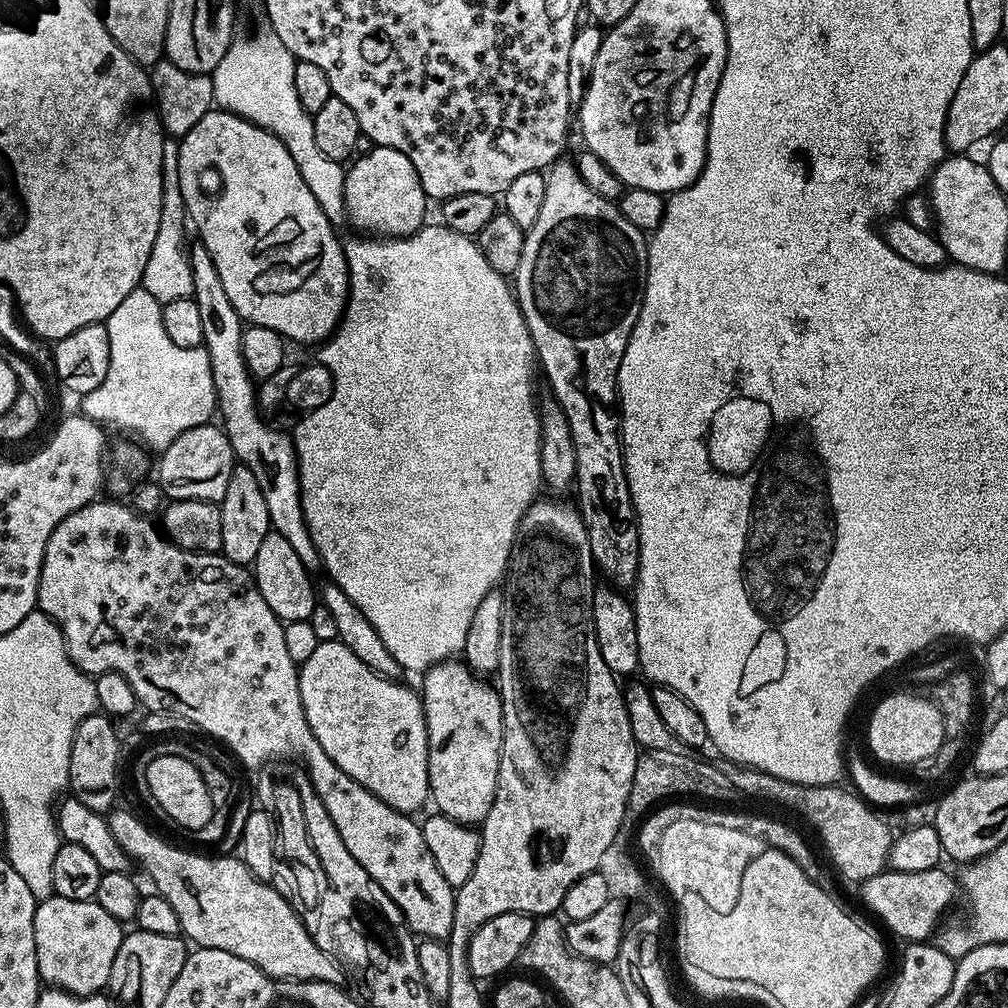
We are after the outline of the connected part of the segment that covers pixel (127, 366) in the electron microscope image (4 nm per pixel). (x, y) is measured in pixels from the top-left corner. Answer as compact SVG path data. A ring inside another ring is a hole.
M128 302L114 310L106 323L110 334L110 370L106 370L106 378L102 386L98 386L98 390L83 393L79 397L79 411L83 415L101 426L113 424L114 427L121 428L124 434L135 438L148 450L168 448L170 442L174 442L174 438L178 438L186 430L194 430L194 426L209 423L211 416L208 415L217 411L216 388L212 384L208 351L203 346L197 350L174 346L174 342L166 338L159 311L135 312Z

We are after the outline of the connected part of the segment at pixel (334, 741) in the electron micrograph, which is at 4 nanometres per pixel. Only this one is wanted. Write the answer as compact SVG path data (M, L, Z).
M326 640L319 646L318 650L314 650L314 654L310 654L310 658L306 658L306 662L299 665L300 673L300 693L302 694L302 706L306 714L306 722L310 726L310 730L314 734L314 738L318 738L318 746L322 746L322 750L326 750L326 754L330 754L332 761L350 778L354 778L354 782L358 782L366 790L370 790L370 794L374 794L382 802L386 802L394 810L416 814L416 811L430 800L428 791L428 731L426 730L426 722L424 721L424 705L421 697L416 696L410 689L404 685L404 682L395 680L387 680L385 676L379 676L374 670L370 670L370 666L366 666L366 662L362 662L362 658L357 658L345 644L339 640Z

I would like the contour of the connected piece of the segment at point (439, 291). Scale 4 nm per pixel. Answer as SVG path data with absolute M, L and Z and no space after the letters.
M429 223L429 224L428 224L428 225L427 225L427 226L423 226L423 227L420 227L420 228L419 228L419 229L418 229L418 231L416 231L416 232L415 232L415 233L413 233L413 235L412 235L412 236L401 236L401 237L399 237L399 238L360 238L360 239L364 239L364 240L347 240L347 239L345 239L345 240L344 240L344 241L343 241L343 246L344 246L344 257L345 257L345 258L346 258L346 262L347 262L347 263L348 263L348 304L347 304L347 306L346 306L346 307L345 307L345 308L344 308L344 316L343 316L343 317L342 317L342 319L341 319L341 320L340 320L340 325L338 325L338 326L337 326L337 328L336 328L336 331L335 331L335 333L334 333L334 334L333 334L333 335L331 335L331 336L329 336L329 337L328 337L328 339L327 339L327 340L325 340L325 341L323 341L323 343L321 343L321 344L320 344L320 345L319 345L319 348L318 348L318 351L320 351L320 356L318 356L318 360L319 360L319 363L322 363L322 364L325 364L325 365L326 365L326 367L328 367L328 369L329 369L329 370L330 370L330 374L331 374L331 375L332 375L332 377L333 377L333 378L334 378L334 394L333 394L333 395L332 395L332 397L331 397L331 398L330 398L330 402L326 402L326 406L318 406L318 410L314 410L314 411L313 411L313 412L309 412L309 413L307 413L307 414L305 414L305 415L303 415L303 416L301 416L301 417L300 417L300 419L299 419L299 421L298 421L298 423L297 423L297 424L296 424L296 425L295 425L295 428L294 428L294 443L295 443L295 445L296 445L296 461L297 461L297 462L298 462L298 466L299 466L299 467L300 467L300 497L301 497L301 498L302 498L302 508L303 508L303 510L304 510L304 517L305 517L305 518L306 518L306 526L307 526L307 527L308 527L308 529L309 529L309 530L310 530L310 534L311 534L311 535L312 535L312 537L313 537L313 538L314 538L314 544L315 544L315 545L316 545L316 546L318 546L318 554L319 554L319 555L320 555L320 563L321 563L321 565L322 565L322 568L323 568L323 571L324 571L324 572L325 572L325 573L326 573L326 572L327 572L327 571L328 571L328 577L327 577L327 579L328 579L328 580L329 580L329 581L331 581L331 583L333 583L333 584L336 584L336 585L337 585L337 586L339 586L339 588L341 588L341 589L342 589L342 590L346 590L346 598L350 598L350 602L354 602L354 606L358 606L358 610L362 610L362 614L366 614L366 618L367 618L367 619L368 619L368 621L370 621L370 626L374 626L374 630L378 630L378 635L380 635L380 636L381 636L381 638L382 638L382 643L384 643L384 644L385 644L385 645L386 645L386 650L390 650L390 654L394 654L394 658L398 658L398 662L399 662L399 663L400 663L400 667L401 667L401 669L403 669L403 671L404 671L404 672L405 672L405 673L408 673L408 672L417 672L417 674L423 674L423 673L425 673L425 672L427 672L427 671L428 671L428 669L429 669L429 668L432 668L432 667L434 667L434 665L436 665L436 664L441 664L441 663L442 663L442 661L443 661L443 660L450 660L450 659L453 659L453 657L455 657L455 656L456 656L456 655L457 655L457 654L460 654L460 653L463 653L463 651L464 651L464 643L465 643L465 642L466 642L466 630L470 630L470 618L474 618L474 610L478 610L478 604L479 604L479 603L480 603L480 602L482 602L482 598L486 598L486 594L487 594L487 593L488 593L488 592L491 592L491 591L493 591L493 589L495 589L495 588L496 588L496 587L497 587L497 585L499 585L499 584L500 584L500 583L501 583L501 581L503 581L503 580L504 580L504 579L505 579L505 576L506 576L506 573L507 573L507 570L508 570L508 559L510 559L510 557L511 557L511 556L512 556L512 543L514 543L514 541L516 541L516 532L517 532L517 530L518 530L518 529L520 529L520 523L521 523L521 522L522 522L522 518L523 518L523 517L524 517L524 515L525 515L525 514L526 514L526 510L527 510L527 509L528 509L528 508L529 508L529 507L530 507L530 506L531 506L531 504L535 504L535 503L536 503L536 501L537 501L537 499L538 499L538 497L539 497L539 496L540 496L540 495L541 495L541 492L542 492L542 477L541 477L541 474L540 474L540 409L539 409L539 407L538 407L538 395L537 395L537 396L536 396L536 376L537 376L537 380L538 380L538 361L537 361L537 358L536 358L536 347L535 347L535 346L534 346L534 342L533 342L533 341L532 341L532 335L531 335L531 334L530 334L530 330L529 330L529 329L528 329L528 327L527 327L527 326L526 326L526 318L525 318L525 317L524 317L524 315L523 315L523 314L522 314L522 310L521 310L521 309L520 309L520 304L519 304L519 302L517 302L517 300L516 300L516 293L515 293L515 291L514 291L514 288L513 288L513 285L512 285L512 284L511 284L511 283L509 283L509 281L508 281L508 280L507 280L507 279L506 279L506 278L505 278L505 277L504 277L504 276L503 276L503 275L502 275L502 274L498 274L498 270L494 270L494 269L493 269L493 268L492 268L492 267L491 267L491 266L490 266L490 262L486 262L486 258L485 258L485 257L484 257L484 255L483 255L483 254L482 254L482 250L481 250L481 249L480 249L480 246L479 246L479 243L477 243L477 241L476 241L476 240L475 240L475 239L473 239L473 237L470 237L470 236L463 236L463 235L462 235L462 234L460 234L460 233L458 233L458 232L455 232L455 231L454 231L454 230L450 230L450 229L449 229L449 228L446 228L446 227L443 227L443 226L441 226L441 225L440 225L440 224L439 224L439 223L436 223L436 224L432 224L432 225L431 225L431 223Z

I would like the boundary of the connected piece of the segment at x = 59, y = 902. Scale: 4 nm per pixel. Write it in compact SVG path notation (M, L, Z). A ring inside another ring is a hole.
M55 894L39 901L34 914L34 942L40 979L45 985L68 992L71 996L95 996L108 988L118 946L122 946L126 928L106 914L95 899L75 900Z

